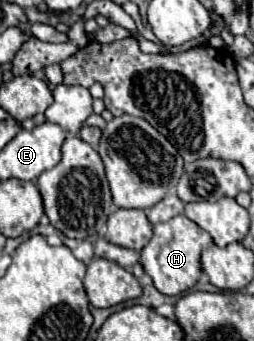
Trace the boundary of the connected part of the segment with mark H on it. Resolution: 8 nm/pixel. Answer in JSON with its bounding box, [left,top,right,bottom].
[140,214,213,296]

